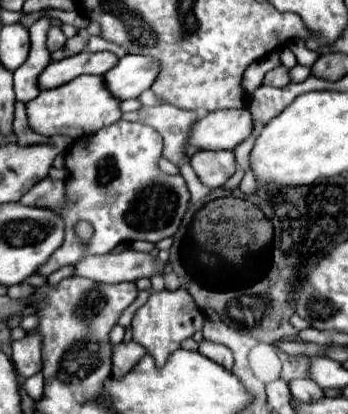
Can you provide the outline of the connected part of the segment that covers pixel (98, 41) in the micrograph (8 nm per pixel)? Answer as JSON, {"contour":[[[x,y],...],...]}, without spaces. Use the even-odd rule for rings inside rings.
{"contour":[[[90,36],[90,40],[88,40],[88,50],[90,50],[90,52],[108,50],[108,52],[112,52],[112,54],[116,54],[116,56],[124,56],[124,54],[126,54],[124,48],[112,44],[112,42],[108,42],[108,40],[102,40],[102,38],[98,38],[98,36]]]}

